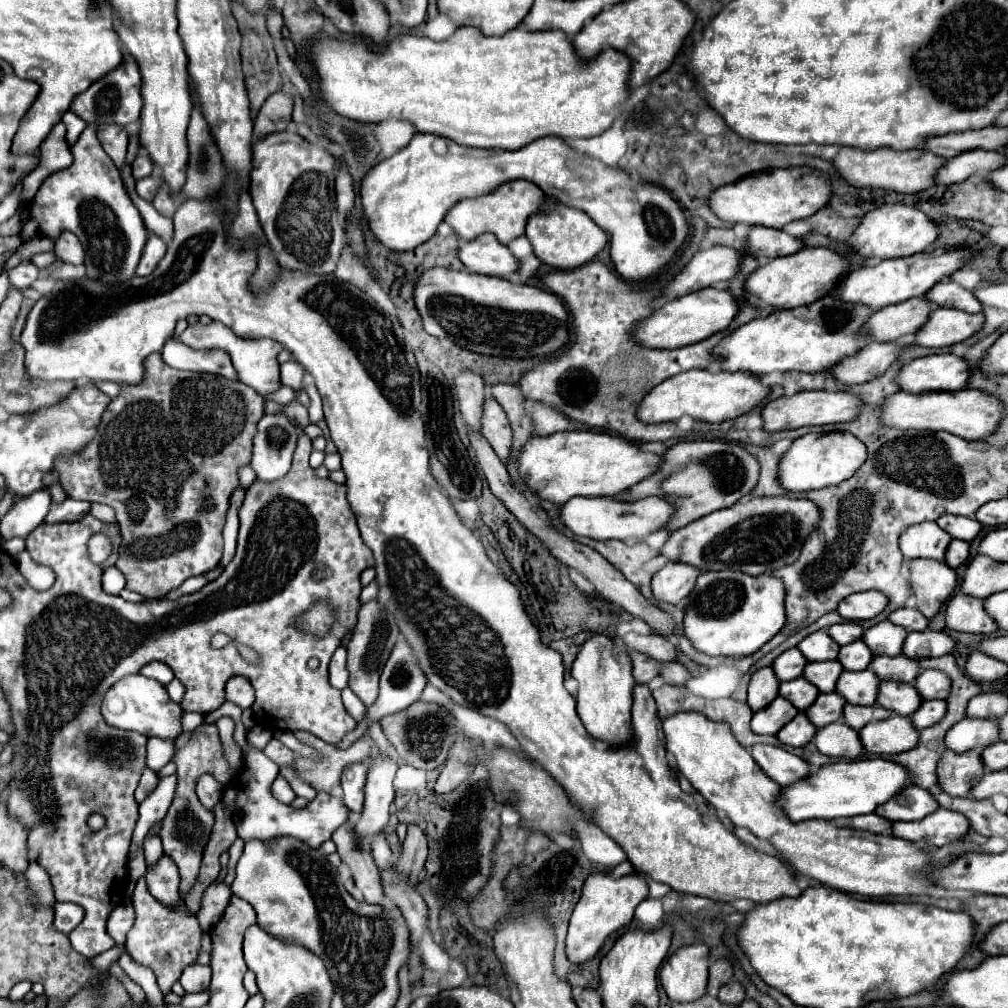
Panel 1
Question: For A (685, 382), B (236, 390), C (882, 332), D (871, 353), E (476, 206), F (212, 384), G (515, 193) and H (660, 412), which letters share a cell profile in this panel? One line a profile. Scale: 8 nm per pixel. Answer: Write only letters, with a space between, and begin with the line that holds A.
A H
B F
C
D
E G

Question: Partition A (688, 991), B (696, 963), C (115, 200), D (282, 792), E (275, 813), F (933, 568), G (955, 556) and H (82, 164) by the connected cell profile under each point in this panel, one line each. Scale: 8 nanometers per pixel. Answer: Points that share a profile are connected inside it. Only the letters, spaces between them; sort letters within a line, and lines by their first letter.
A B
C H
D
E
F
G

